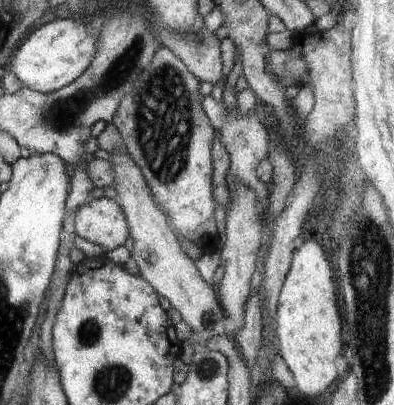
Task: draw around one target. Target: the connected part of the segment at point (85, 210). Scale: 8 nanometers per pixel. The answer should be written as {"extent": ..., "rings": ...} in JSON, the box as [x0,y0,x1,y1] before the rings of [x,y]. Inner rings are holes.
{"extent":[74,197,130,251],"rings":[[[106,197],[82,204],[76,212],[74,228],[77,236],[100,244],[106,251],[123,246],[130,236],[122,208],[116,200]]]}

